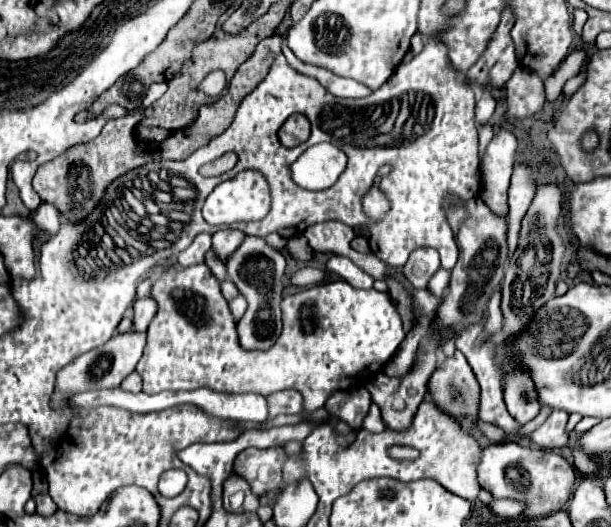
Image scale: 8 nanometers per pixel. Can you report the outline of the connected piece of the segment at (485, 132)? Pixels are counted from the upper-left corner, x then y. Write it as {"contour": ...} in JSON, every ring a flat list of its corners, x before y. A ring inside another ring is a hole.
{"contour":[[483,125,479,129,479,159,483,159,483,153,485,153,485,147,489,145,489,141,493,139,493,131,491,131,491,125]]}

